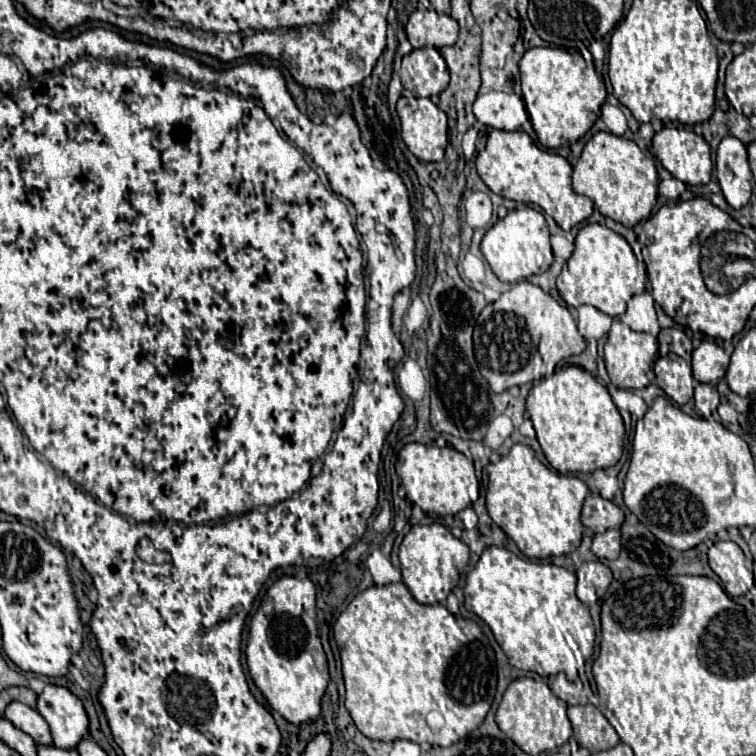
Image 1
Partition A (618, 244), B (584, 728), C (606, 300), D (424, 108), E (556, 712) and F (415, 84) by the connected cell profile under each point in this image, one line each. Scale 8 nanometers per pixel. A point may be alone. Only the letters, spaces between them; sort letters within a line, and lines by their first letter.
A C
B
D
E
F

